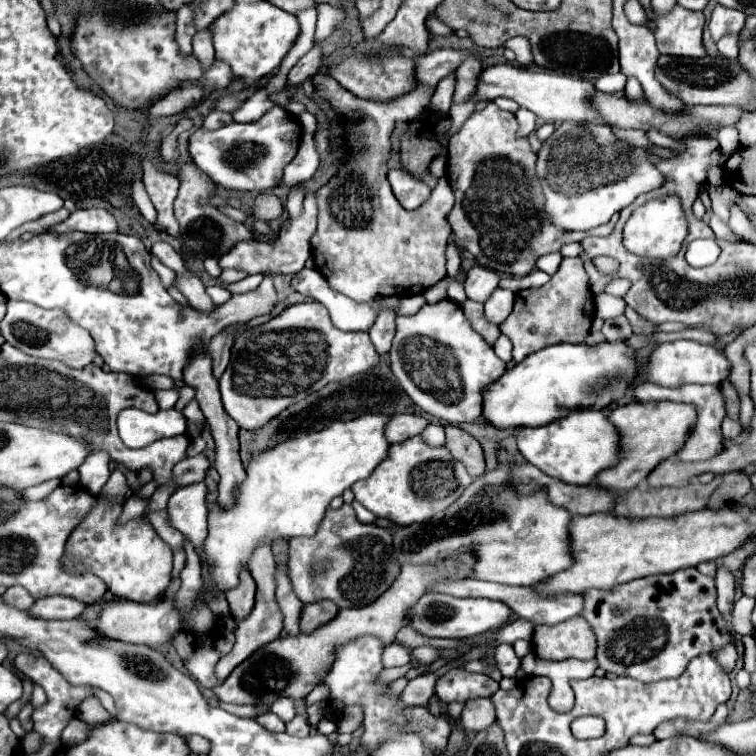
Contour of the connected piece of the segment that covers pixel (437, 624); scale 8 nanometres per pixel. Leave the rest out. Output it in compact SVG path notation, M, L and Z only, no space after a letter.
M427 593L419 599L413 613L413 623L411 627L423 635L429 637L451 637L451 639L465 639L465 637L475 637L481 635L489 629L501 629L511 617L513 611L501 603L501 601L491 601L491 599L459 599L451 597L445 593Z

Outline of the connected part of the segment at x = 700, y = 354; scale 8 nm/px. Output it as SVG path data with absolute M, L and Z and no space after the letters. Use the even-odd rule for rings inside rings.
M673 341L659 345L649 361L649 381L665 387L677 387L685 383L699 383L699 385L719 385L725 381L731 373L731 363L727 363L727 357L723 351L703 345L697 341Z

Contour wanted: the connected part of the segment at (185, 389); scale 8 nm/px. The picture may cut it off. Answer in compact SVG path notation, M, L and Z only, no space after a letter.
M184 385L179 389L179 399L175 405L175 409L182 411L184 407L195 397L195 390L188 386Z

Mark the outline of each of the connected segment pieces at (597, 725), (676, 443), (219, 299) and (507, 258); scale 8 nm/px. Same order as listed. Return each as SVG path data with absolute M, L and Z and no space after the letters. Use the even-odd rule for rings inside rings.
M579 717L571 723L571 731L577 739L595 739L605 733L605 721L601 717Z
M649 401L649 403L627 403L617 407L609 415L611 423L621 431L623 441L623 459L611 467L599 473L595 479L595 485L607 487L607 489L623 489L629 491L637 487L641 481L647 479L651 469L659 465L659 461L665 461L669 457L675 457L677 451L683 447L683 441L687 441L691 429L697 421L697 409L689 403L673 403L673 401Z
M223 285L207 287L207 295L211 297L211 301L215 301L215 305L221 305L221 303L225 303L231 297L231 293Z
M493 101L479 113L473 113L465 125L461 127L461 131L451 137L449 141L449 173L447 173L447 181L455 193L455 207L449 213L449 225L455 233L455 245L461 249L467 249L479 265L499 271L499 273L511 273L511 275L527 275L533 271L535 261L551 251L559 251L563 245L573 243L573 241L581 241L583 237L607 237L617 219L619 213L615 213L615 217L611 217L609 223L595 227L591 233L567 233L567 231L559 231L551 219L547 217L545 209L543 209L543 191L539 185L539 179L535 175L535 161L537 155L531 151L531 145L527 139L517 139L515 135L517 131L517 121L515 115L509 111L499 109Z

